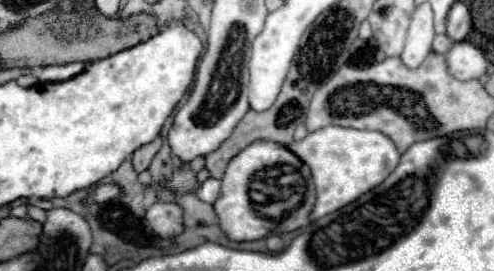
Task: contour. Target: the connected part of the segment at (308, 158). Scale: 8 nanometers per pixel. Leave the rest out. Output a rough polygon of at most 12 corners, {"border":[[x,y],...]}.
{"border":[[327,126],[291,142],[313,174],[319,220],[399,164],[391,138]]}

